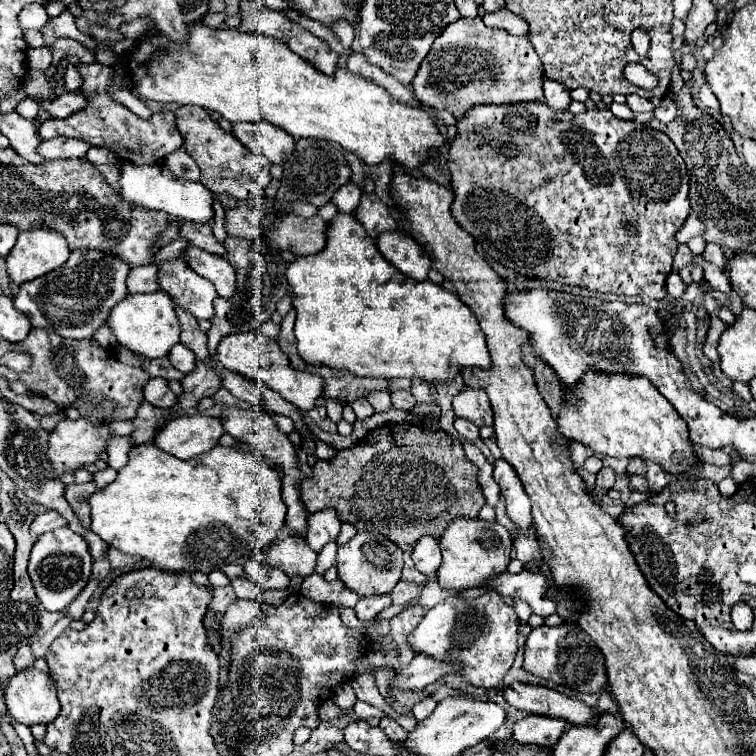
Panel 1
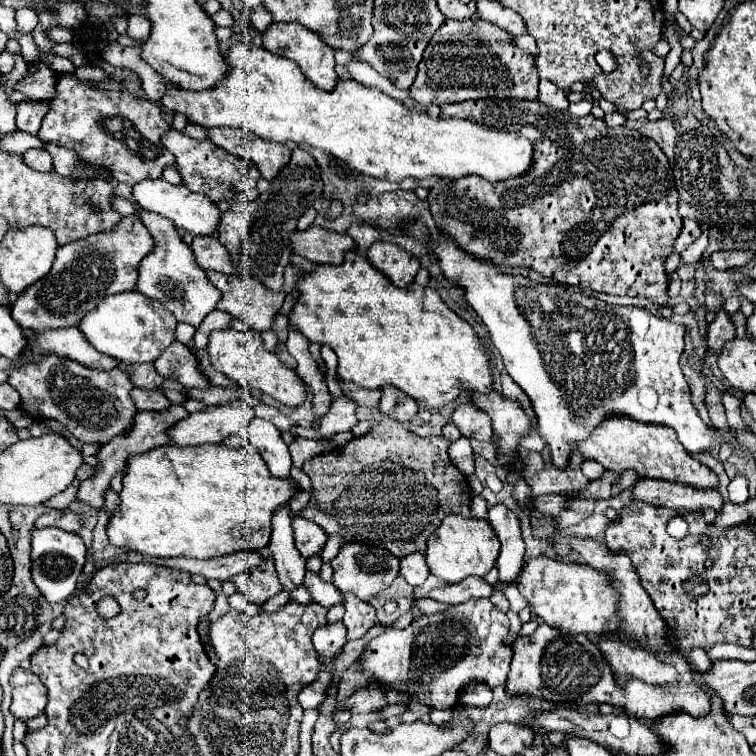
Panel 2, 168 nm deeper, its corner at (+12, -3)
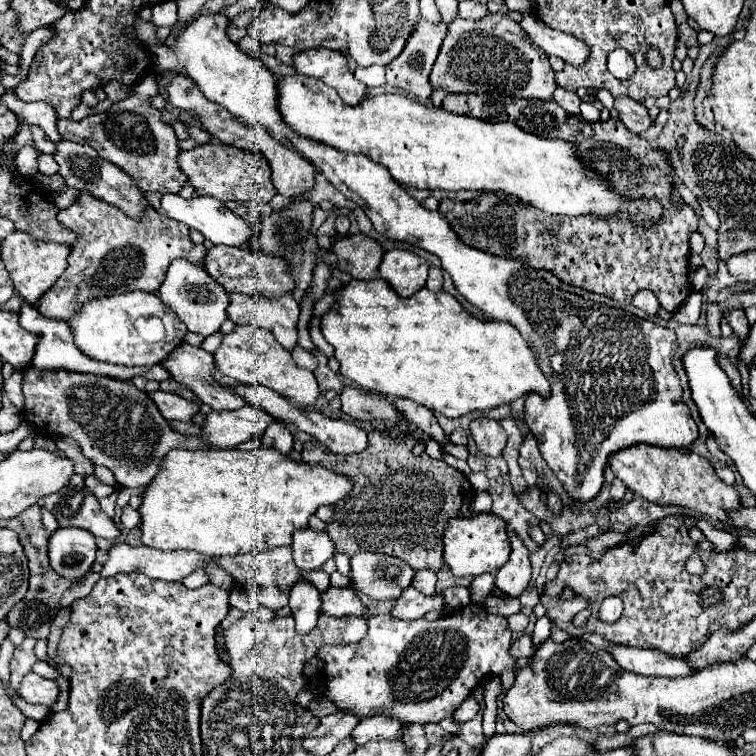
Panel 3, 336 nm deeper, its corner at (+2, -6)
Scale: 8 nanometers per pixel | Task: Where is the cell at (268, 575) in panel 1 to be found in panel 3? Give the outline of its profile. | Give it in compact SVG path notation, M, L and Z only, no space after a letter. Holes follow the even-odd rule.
M274 548L268 552L244 554L244 556L220 556L218 564L228 574L232 574L240 590L244 590L246 594L250 594L270 610L280 610L288 604L288 592L300 578L300 570L294 566L292 548Z

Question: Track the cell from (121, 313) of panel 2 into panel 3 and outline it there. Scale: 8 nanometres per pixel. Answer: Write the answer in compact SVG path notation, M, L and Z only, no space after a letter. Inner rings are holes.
M124 292L90 300L72 320L68 320L68 324L74 332L76 346L86 356L122 366L160 364L170 350L182 344L188 332L180 318L152 292Z

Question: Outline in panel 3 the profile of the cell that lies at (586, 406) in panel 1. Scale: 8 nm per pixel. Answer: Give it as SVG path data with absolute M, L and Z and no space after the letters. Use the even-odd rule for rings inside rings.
M638 444L620 450L618 454L610 454L608 466L612 468L614 476L626 484L626 488L630 488L632 492L636 492L638 496L650 502L684 506L708 514L710 518L726 524L728 522L726 510L740 508L740 496L736 488L724 484L706 458L698 454L686 454L686 452L688 450Z

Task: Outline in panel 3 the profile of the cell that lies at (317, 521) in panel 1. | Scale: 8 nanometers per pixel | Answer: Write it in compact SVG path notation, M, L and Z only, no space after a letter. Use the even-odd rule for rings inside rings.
M306 528L294 532L292 550L294 550L294 564L302 572L310 572L320 568L328 558L334 556L334 542L330 542L330 536L326 532Z

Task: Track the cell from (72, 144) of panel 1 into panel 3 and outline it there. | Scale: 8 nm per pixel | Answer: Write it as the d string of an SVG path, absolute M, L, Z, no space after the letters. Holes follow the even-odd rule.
M40 154L38 156L38 172L44 176L52 176L58 172L58 164L54 162L54 156L50 154Z

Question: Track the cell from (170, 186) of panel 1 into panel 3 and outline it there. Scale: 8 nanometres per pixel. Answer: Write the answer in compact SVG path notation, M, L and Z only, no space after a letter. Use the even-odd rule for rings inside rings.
M162 194L162 212L172 218L172 220L178 220L198 232L204 234L206 240L210 240L212 244L224 244L224 246L246 246L250 240L252 240L252 234L254 234L254 228L244 222L240 216L232 214L224 202L220 202L218 198L212 198L212 196L192 196L192 198L182 198L178 194Z

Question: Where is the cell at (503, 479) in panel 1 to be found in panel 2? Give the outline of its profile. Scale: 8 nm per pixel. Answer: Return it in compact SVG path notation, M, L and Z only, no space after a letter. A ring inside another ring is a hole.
M496 505L490 511L490 523L502 543L500 557L496 561L498 567L498 581L500 583L514 583L518 573L522 571L524 563L524 539L520 533L518 515L506 509L504 505Z

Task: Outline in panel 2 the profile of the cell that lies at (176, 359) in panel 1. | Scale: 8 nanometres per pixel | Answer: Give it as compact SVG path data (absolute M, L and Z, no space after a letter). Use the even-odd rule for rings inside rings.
M174 341L170 347L166 347L160 353L160 357L154 361L154 369L162 377L178 381L186 389L190 389L190 387L196 387L196 389L212 387L210 381L200 371L196 353L188 345L178 343L178 341Z

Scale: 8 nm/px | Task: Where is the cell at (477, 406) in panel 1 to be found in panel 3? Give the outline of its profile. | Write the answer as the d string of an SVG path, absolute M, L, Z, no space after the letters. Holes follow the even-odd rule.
M484 416L476 418L470 422L470 432L472 432L472 438L480 452L484 452L488 456L502 454L502 448L506 446L506 432L498 420L484 418Z

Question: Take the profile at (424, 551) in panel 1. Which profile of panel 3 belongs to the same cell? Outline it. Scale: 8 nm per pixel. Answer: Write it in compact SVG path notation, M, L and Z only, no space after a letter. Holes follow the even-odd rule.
M418 570L414 580L412 580L412 586L416 590L420 590L422 594L434 594L436 592L436 572L434 570Z

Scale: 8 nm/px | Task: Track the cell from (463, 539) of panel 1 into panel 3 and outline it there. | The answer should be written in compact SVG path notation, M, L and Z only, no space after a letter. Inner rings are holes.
M476 514L472 518L450 518L444 530L444 564L454 576L480 576L486 572L498 572L510 558L510 538L506 534L506 522L496 514Z

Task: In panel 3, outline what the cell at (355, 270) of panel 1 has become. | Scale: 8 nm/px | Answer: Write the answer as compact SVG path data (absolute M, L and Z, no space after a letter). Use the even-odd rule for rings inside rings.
M352 280L334 292L334 304L320 318L320 330L334 346L334 356L340 362L340 374L364 390L414 400L432 412L448 418L458 418L472 410L490 410L508 404L526 392L550 394L550 384L538 368L528 344L518 330L506 322L478 320L468 314L452 294L444 290L430 292L422 288L410 298L402 298L382 280Z

